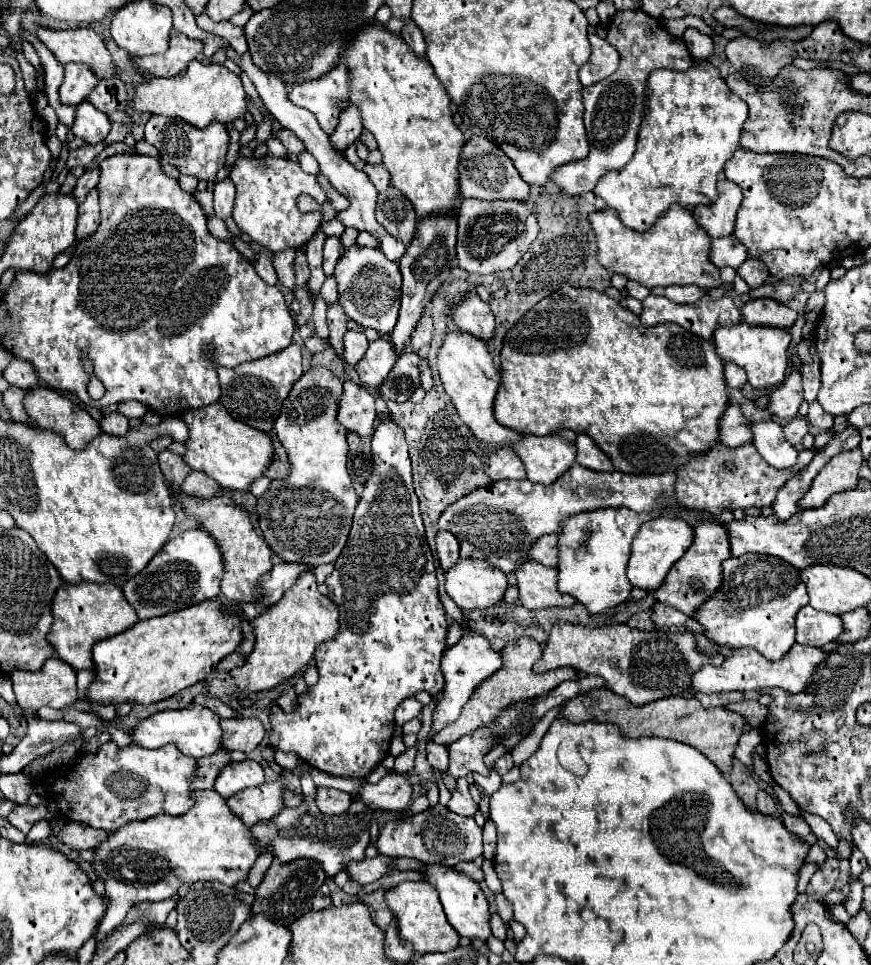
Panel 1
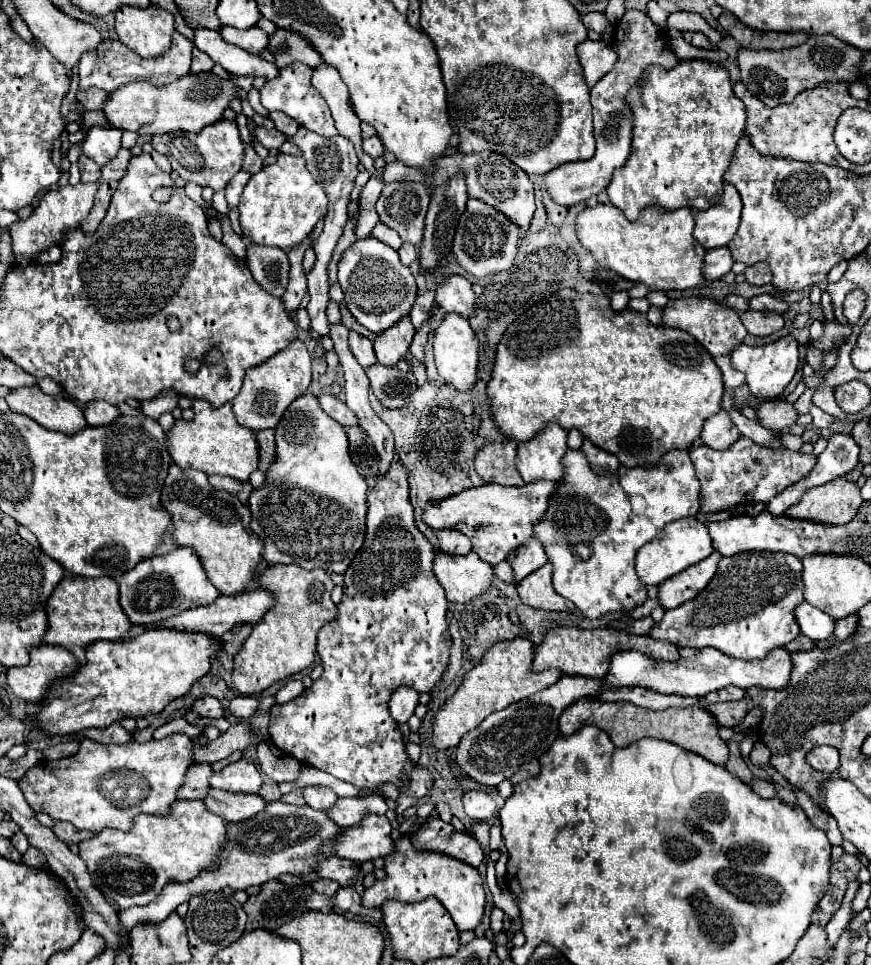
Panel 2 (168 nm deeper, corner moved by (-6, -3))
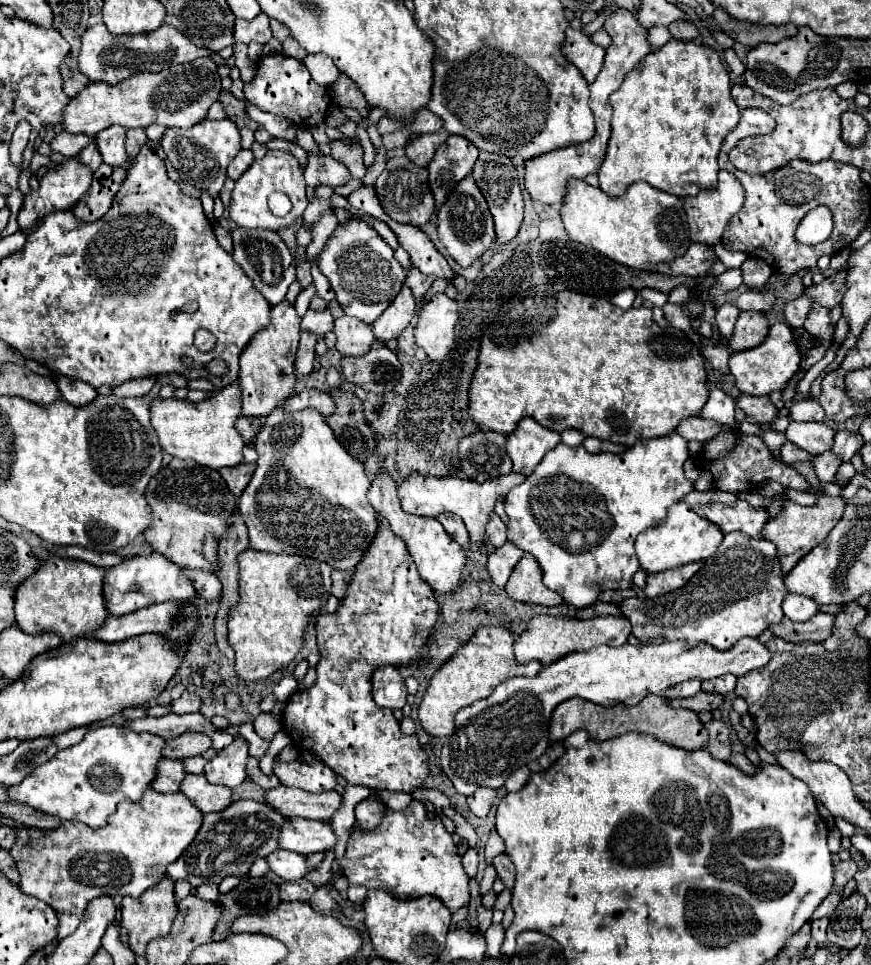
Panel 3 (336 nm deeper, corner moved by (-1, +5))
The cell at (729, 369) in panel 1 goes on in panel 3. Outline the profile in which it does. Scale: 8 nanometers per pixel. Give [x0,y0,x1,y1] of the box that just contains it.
[703,345,729,373]

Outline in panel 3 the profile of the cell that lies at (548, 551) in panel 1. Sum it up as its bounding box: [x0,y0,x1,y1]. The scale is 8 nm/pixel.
[487,543,523,587]

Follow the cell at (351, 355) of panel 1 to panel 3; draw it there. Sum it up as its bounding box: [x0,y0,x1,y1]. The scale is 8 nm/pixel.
[335,315,373,357]

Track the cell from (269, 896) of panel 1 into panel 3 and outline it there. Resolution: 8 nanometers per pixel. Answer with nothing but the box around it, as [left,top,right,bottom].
[213,879,281,941]

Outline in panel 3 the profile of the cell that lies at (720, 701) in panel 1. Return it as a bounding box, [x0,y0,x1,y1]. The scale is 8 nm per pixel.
[703,675,737,695]

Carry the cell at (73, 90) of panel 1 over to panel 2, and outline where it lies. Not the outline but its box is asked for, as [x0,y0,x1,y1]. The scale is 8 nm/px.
[78,31,194,93]

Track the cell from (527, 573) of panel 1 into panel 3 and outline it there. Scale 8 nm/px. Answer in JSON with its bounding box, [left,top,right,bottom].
[505,553,563,605]

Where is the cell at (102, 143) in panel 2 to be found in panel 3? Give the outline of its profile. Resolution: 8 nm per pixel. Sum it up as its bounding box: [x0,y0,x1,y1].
[93,125,127,165]

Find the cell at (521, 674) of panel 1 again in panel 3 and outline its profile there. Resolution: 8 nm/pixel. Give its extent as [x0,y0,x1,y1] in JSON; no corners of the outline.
[419,627,543,739]

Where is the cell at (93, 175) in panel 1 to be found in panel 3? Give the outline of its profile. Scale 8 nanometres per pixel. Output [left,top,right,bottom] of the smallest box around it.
[125,129,147,159]

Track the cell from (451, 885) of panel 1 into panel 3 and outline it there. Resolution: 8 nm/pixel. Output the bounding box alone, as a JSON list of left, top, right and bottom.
[341,801,471,913]

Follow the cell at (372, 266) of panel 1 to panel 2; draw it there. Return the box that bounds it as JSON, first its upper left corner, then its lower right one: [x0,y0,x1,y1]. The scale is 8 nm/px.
[338,237,418,333]

